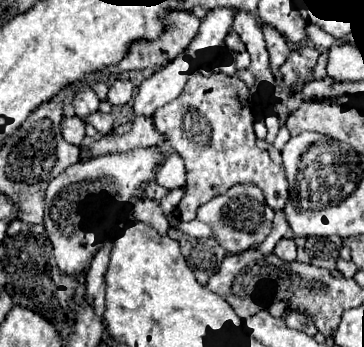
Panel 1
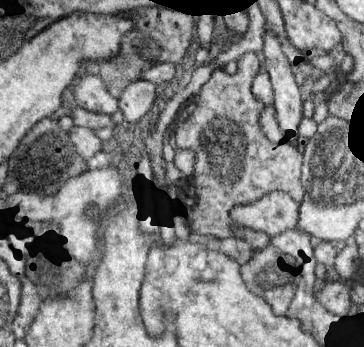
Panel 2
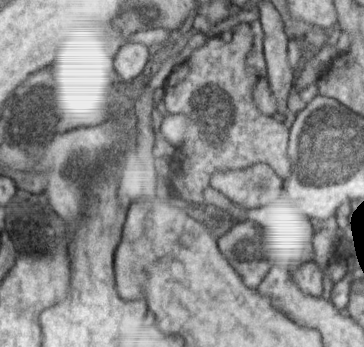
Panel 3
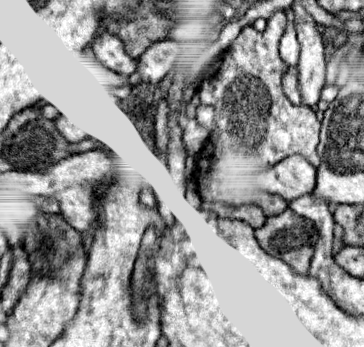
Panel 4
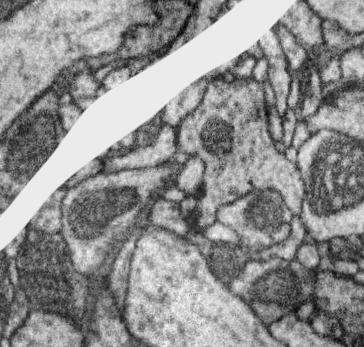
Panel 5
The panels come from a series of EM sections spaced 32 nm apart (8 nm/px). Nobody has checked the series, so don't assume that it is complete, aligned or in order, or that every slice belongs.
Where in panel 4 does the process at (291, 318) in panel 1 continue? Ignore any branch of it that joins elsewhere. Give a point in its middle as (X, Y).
(355, 261)

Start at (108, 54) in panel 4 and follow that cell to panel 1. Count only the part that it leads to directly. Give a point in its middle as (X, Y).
(86, 103)

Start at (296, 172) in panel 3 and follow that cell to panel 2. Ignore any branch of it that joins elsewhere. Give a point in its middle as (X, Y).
(347, 176)

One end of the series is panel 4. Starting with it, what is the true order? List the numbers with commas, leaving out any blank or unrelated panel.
4, 2, 3, 5, 1

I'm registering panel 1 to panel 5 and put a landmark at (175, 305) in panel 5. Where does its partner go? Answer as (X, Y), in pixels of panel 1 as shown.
(155, 303)

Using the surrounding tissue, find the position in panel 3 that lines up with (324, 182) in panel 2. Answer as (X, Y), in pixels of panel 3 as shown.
(309, 159)

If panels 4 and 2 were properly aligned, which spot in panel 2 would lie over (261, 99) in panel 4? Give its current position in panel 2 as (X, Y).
(236, 140)

